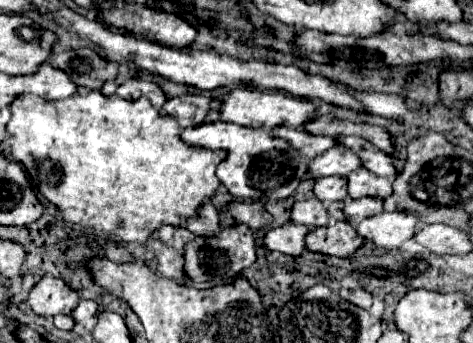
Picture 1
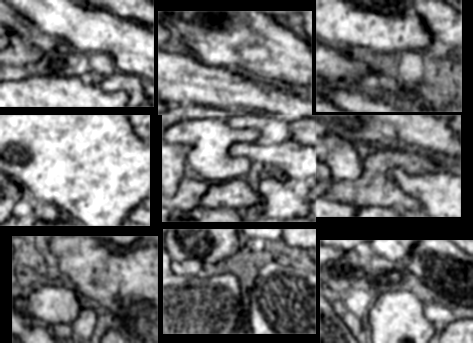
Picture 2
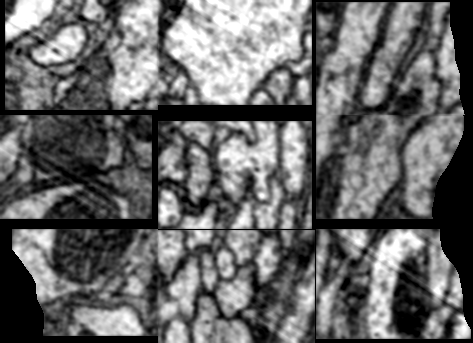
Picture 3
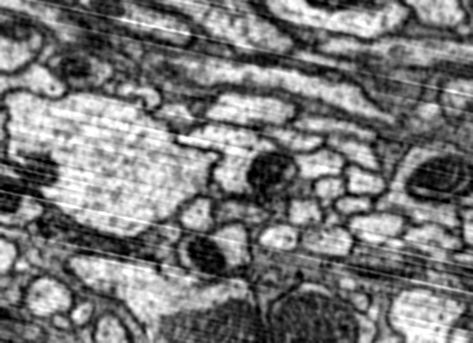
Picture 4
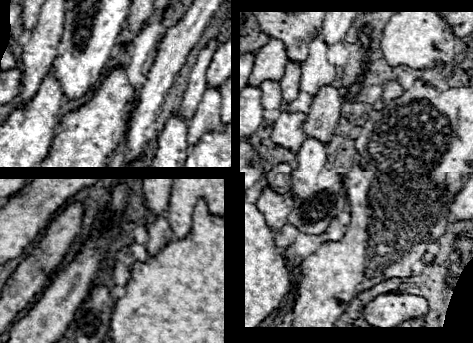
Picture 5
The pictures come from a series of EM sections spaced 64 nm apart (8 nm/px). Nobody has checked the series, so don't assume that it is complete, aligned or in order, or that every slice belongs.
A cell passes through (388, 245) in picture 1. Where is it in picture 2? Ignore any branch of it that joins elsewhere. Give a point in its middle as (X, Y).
(321, 211)

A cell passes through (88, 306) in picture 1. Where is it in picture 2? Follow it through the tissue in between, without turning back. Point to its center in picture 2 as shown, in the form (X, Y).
(84, 326)

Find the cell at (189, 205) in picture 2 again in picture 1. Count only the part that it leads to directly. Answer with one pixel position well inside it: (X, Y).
(208, 223)

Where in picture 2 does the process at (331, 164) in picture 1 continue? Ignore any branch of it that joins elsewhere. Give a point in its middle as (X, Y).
(299, 161)

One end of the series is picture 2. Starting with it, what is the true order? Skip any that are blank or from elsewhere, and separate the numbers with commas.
2, 3, 5, 4, 1

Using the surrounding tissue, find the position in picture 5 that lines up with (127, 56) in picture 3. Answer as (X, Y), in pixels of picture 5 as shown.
(332, 287)

